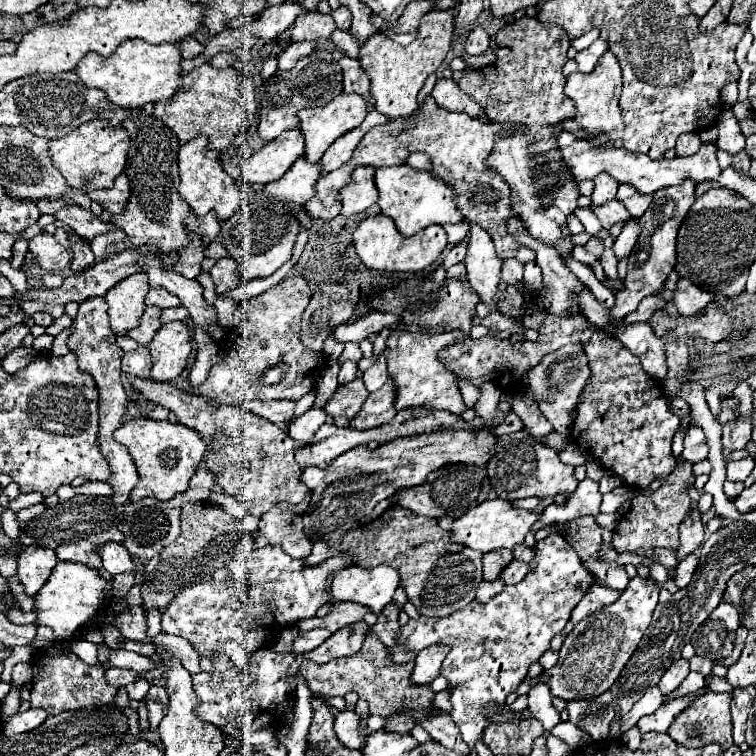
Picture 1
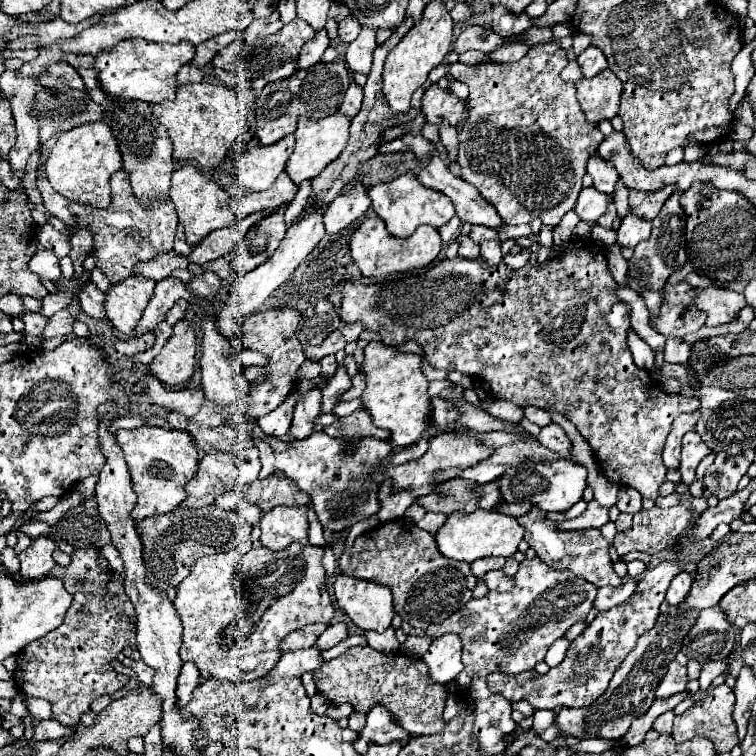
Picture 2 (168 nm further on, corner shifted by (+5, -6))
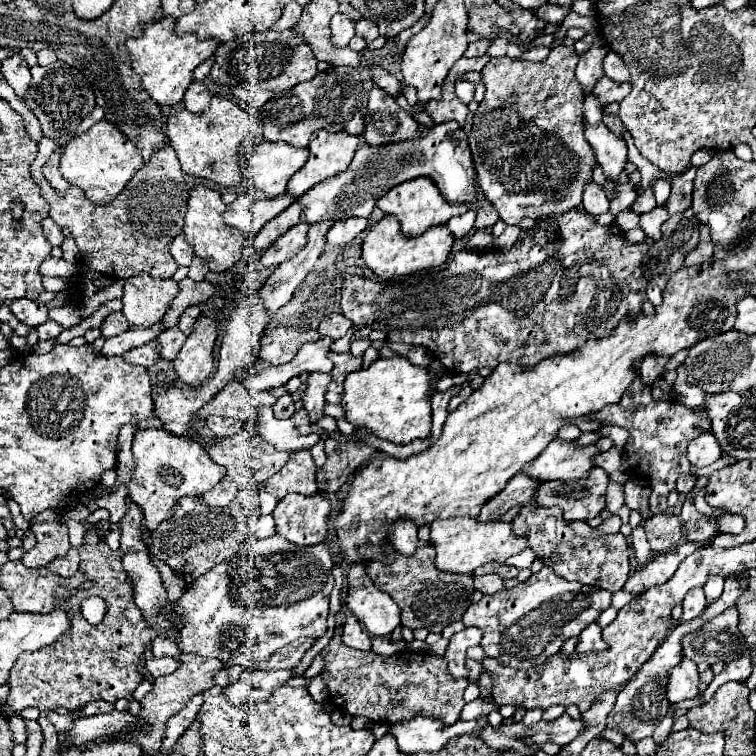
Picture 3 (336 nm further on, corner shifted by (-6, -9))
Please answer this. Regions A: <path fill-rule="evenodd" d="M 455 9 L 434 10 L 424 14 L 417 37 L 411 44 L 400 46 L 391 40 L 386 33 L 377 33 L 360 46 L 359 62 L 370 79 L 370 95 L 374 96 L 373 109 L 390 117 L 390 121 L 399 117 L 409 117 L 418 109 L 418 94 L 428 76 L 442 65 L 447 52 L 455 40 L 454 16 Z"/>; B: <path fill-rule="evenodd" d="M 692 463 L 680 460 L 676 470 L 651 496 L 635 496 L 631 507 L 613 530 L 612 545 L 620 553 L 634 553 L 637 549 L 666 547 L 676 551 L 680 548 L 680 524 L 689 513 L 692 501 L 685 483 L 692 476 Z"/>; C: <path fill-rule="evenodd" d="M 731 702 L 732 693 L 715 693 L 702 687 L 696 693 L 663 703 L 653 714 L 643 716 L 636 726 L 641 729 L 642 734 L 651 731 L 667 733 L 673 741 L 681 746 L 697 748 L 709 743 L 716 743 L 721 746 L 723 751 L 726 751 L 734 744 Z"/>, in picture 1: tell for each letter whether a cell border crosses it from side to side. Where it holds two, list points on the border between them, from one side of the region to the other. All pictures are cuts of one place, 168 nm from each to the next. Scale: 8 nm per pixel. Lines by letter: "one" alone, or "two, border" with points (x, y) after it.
A: one
B: one
C: two, border (708, 691), (697, 697), (671, 723), (666, 732)

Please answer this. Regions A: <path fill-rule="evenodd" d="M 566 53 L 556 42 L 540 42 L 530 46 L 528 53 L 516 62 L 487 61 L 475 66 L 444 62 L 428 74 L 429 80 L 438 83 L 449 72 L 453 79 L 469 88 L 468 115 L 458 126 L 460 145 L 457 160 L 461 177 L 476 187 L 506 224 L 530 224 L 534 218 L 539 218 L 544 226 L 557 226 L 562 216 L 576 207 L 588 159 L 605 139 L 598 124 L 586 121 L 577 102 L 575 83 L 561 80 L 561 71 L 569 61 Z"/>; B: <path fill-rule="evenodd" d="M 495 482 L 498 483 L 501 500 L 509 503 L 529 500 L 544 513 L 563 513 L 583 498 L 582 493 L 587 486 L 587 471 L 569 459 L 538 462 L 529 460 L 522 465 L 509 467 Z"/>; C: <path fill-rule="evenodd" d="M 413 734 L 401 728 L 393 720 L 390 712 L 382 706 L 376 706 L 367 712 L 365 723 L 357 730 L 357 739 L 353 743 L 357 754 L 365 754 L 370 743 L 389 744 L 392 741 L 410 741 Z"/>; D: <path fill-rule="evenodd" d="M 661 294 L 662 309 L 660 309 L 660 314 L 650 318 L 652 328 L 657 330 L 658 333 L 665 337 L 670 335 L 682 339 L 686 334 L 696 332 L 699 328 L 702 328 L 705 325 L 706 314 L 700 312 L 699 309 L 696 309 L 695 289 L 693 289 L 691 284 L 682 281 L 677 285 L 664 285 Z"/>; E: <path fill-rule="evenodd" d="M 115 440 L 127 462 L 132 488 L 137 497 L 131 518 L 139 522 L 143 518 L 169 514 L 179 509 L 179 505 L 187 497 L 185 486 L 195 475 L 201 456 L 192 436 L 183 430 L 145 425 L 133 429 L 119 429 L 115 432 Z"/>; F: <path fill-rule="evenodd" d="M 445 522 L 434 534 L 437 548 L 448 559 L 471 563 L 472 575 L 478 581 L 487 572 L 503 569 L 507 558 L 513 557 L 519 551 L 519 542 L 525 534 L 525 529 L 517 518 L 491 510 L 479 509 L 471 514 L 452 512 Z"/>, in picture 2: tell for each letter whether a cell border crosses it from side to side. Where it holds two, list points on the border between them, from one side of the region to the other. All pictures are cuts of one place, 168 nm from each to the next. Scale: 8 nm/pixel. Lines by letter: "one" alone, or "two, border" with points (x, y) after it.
A: one
B: one
C: one
D: one
E: one
F: two, border (506, 559), (502, 556), (487, 556), (479, 557), (470, 562)

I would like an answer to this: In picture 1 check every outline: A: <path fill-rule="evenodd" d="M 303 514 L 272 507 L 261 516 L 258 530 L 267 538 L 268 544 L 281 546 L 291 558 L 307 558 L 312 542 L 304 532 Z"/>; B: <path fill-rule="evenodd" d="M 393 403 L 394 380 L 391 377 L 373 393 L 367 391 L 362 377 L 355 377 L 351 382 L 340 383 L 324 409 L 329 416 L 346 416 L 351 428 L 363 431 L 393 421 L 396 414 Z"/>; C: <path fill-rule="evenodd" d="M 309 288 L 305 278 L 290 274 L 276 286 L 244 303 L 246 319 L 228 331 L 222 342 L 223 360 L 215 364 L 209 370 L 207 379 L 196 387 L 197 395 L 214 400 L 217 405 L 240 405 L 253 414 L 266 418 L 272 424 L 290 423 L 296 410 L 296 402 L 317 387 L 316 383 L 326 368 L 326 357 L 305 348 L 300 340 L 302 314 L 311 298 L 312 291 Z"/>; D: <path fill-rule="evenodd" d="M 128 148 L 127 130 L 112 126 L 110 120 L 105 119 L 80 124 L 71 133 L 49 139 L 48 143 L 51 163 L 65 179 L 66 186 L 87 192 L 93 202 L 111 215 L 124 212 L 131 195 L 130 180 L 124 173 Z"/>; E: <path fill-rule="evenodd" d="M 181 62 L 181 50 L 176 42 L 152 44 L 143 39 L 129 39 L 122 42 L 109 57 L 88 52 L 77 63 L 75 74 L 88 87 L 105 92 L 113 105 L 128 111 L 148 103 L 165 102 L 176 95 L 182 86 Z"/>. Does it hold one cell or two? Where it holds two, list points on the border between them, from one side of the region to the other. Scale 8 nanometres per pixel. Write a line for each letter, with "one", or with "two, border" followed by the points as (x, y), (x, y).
A: one
B: two, border (370, 393), (354, 416), (349, 418)
C: two, border (295, 403), (291, 399), (282, 398), (253, 399), (239, 404)
D: two, border (123, 173), (114, 180), (111, 186), (94, 189), (88, 193)
E: one

